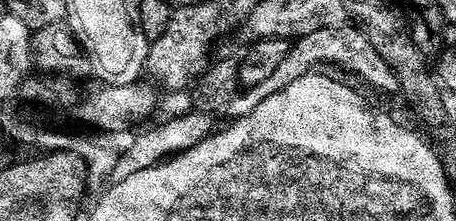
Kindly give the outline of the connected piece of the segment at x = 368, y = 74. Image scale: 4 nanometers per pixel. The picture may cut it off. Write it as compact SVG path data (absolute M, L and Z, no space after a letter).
M357 25L319 28L316 32L308 32L308 36L293 39L288 56L284 56L283 62L274 69L272 76L268 76L268 80L264 80L260 84L243 89L235 97L232 103L232 110L235 110L233 113L241 116L252 112L252 108L256 108L256 104L260 104L260 100L272 96L272 92L280 92L280 88L292 84L292 80L311 73L312 68L325 67L322 66L325 62L330 66L343 66L344 69L359 74L368 85L375 86L378 90L393 91L398 85L392 68L388 68L388 64L382 59L380 52L376 52L376 48L372 48L368 36L364 36L364 32L359 30Z

